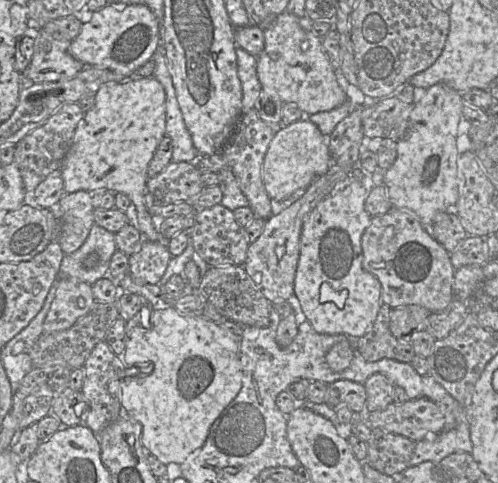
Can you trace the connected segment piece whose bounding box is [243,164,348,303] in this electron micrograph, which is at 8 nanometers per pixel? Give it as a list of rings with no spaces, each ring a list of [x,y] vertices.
[[[339,165],[329,166],[327,172],[316,178],[305,193],[292,205],[266,221],[262,234],[249,244],[243,267],[253,286],[271,303],[289,300],[294,296],[294,279],[299,261],[300,236],[303,223],[316,205],[323,200],[333,187],[348,176]]]

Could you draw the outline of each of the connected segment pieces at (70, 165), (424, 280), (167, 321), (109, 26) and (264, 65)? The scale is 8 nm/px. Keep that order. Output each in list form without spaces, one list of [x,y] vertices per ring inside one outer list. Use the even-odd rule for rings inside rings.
[[[155,77],[129,82],[110,81],[101,85],[96,93],[93,109],[84,114],[77,125],[73,142],[60,167],[66,194],[84,190],[96,193],[101,190],[121,192],[128,196],[130,205],[126,210],[129,223],[148,241],[164,240],[158,230],[158,221],[147,209],[144,196],[148,166],[158,145],[166,135],[166,94],[162,84]]]
[[[392,208],[385,214],[372,217],[362,235],[363,267],[377,277],[382,286],[381,300],[391,309],[419,305],[429,311],[444,310],[453,300],[452,282],[455,269],[450,254],[406,208]],[[392,226],[395,235],[386,246],[379,244],[383,231]]]
[[[166,307],[163,309],[155,309],[150,315],[152,328],[150,330],[144,328],[136,328],[131,337],[127,340],[124,352],[120,355],[125,368],[134,366],[135,364],[152,362],[154,370],[152,373],[142,377],[125,377],[120,381],[120,402],[123,414],[129,418],[136,420],[142,427],[141,443],[148,452],[158,459],[164,465],[169,463],[181,464],[185,459],[200,448],[205,442],[210,428],[215,420],[221,415],[225,408],[235,399],[243,384],[243,370],[240,361],[239,344],[232,338],[230,332],[225,331],[219,324],[200,317],[192,317],[180,314],[174,307]]]
[[[107,5],[93,12],[87,23],[82,23],[79,35],[74,39],[69,51],[85,66],[110,69],[123,76],[129,76],[153,58],[160,39],[160,24],[156,16],[145,5]]]
[[[283,12],[263,29],[264,49],[257,56],[257,77],[263,88],[272,88],[284,103],[292,103],[309,115],[329,111],[341,105],[346,94],[339,86],[321,37],[311,30],[311,23]]]

